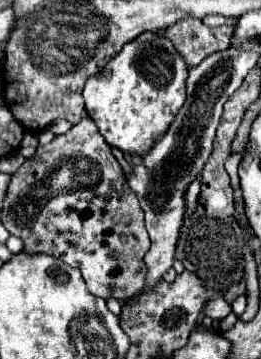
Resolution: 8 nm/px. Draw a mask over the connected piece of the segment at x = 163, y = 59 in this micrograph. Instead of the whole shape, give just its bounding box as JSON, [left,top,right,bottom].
[82,31,188,153]

